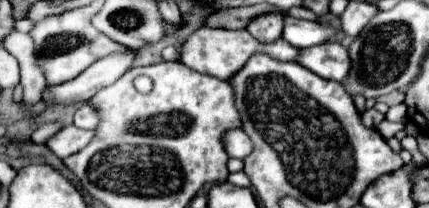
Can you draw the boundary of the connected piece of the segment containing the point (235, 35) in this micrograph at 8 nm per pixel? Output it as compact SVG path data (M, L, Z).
M202 26L192 36L188 36L184 40L184 44L180 46L180 62L186 64L188 68L196 70L196 72L210 74L210 76L216 76L220 80L228 80L232 74L236 74L246 64L246 60L254 52L268 52L278 60L296 60L298 54L300 54L298 48L290 46L284 40L262 44L254 36L250 36L248 30L222 30L222 28L206 28L206 26Z

